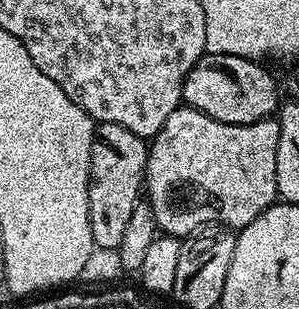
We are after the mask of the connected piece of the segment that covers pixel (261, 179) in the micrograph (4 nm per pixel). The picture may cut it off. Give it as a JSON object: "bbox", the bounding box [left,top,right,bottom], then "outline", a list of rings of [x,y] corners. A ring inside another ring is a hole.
{"bbox":[144,105,281,237],"outline":[[[187,105],[177,107],[170,117],[166,117],[166,125],[162,125],[155,139],[151,140],[144,170],[146,201],[152,207],[157,228],[165,235],[183,237],[209,225],[229,229],[250,225],[254,217],[277,202],[274,161],[278,157],[281,137],[280,124],[272,117],[257,123],[238,125],[206,117],[206,113]]]}

